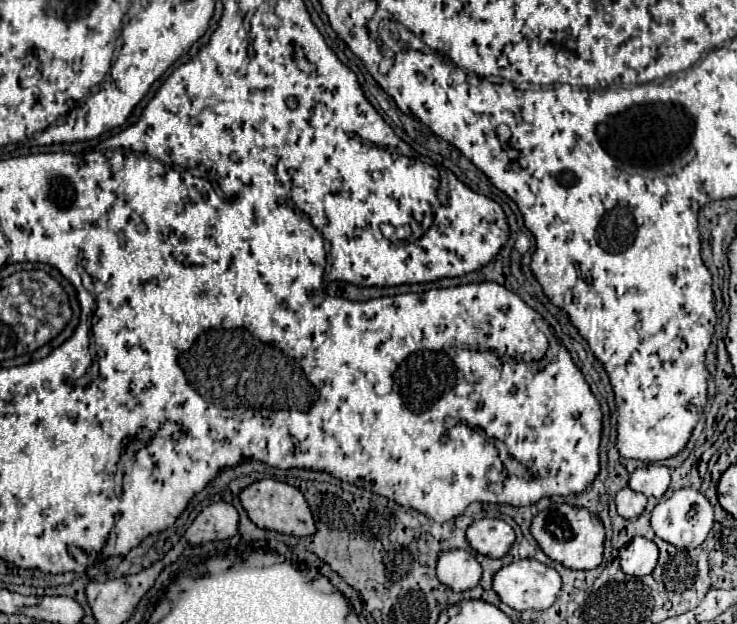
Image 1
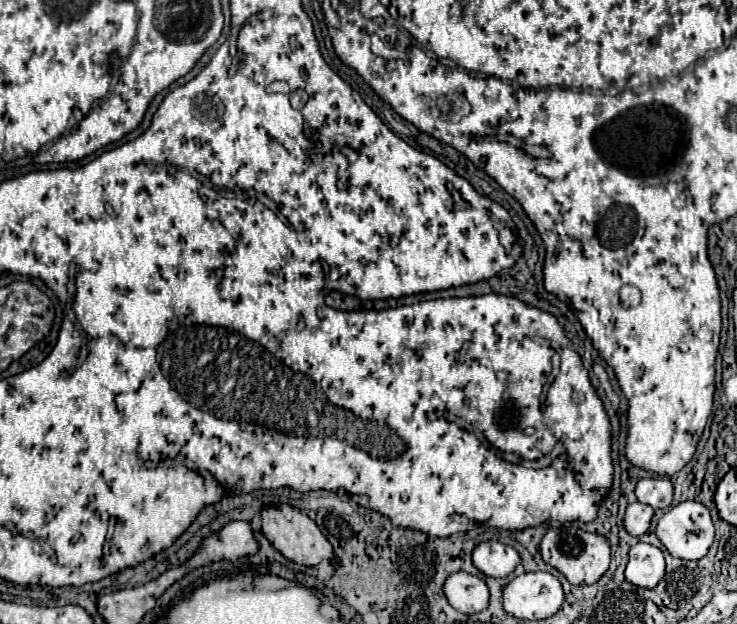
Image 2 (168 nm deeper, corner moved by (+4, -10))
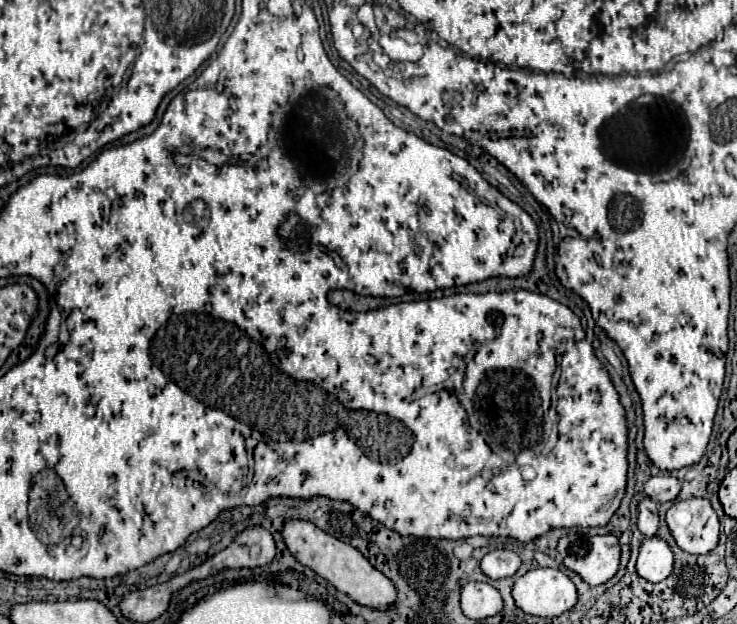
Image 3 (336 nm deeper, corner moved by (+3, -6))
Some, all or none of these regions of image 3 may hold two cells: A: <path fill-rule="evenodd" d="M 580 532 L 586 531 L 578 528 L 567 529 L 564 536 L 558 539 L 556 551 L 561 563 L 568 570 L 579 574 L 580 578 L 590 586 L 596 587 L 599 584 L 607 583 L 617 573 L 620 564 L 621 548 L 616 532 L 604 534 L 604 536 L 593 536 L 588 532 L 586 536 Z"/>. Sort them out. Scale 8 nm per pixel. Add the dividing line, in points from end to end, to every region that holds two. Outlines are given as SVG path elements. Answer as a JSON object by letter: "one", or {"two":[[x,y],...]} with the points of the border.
{"A":"one"}

